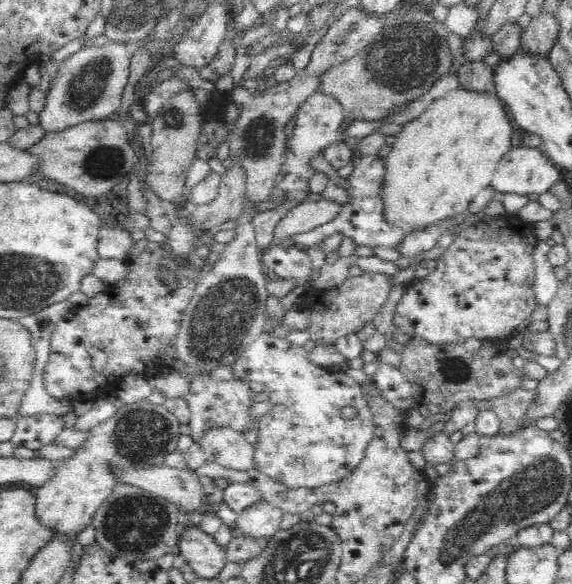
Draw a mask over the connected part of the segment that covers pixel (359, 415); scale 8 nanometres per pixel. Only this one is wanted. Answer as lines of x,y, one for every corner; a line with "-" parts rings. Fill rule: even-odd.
266,329
241,351
232,366
234,375
265,383
271,391
272,410
258,419
256,468
289,485
315,487
347,477
363,457
373,430
359,383
346,371
316,365
308,357
303,346
275,337
-
345,407
353,407
351,419
341,415

